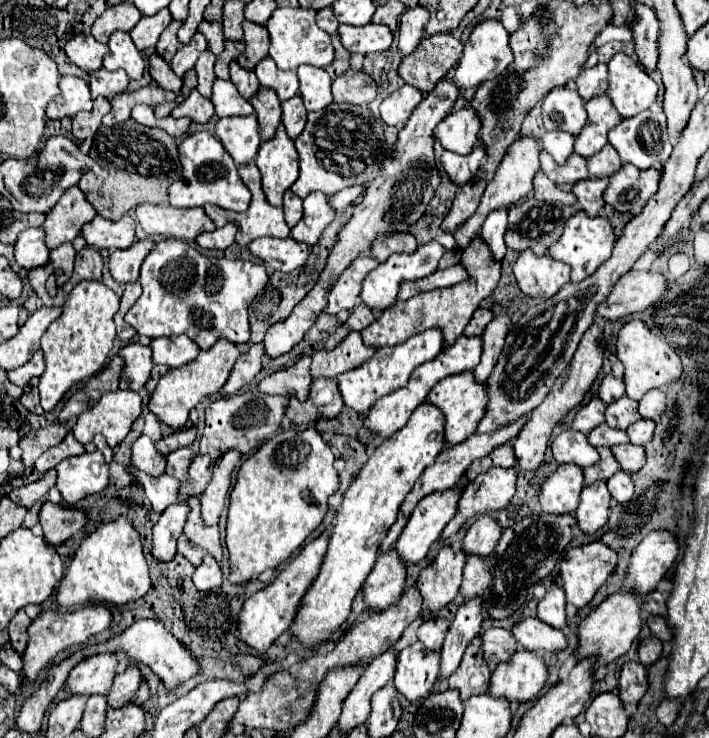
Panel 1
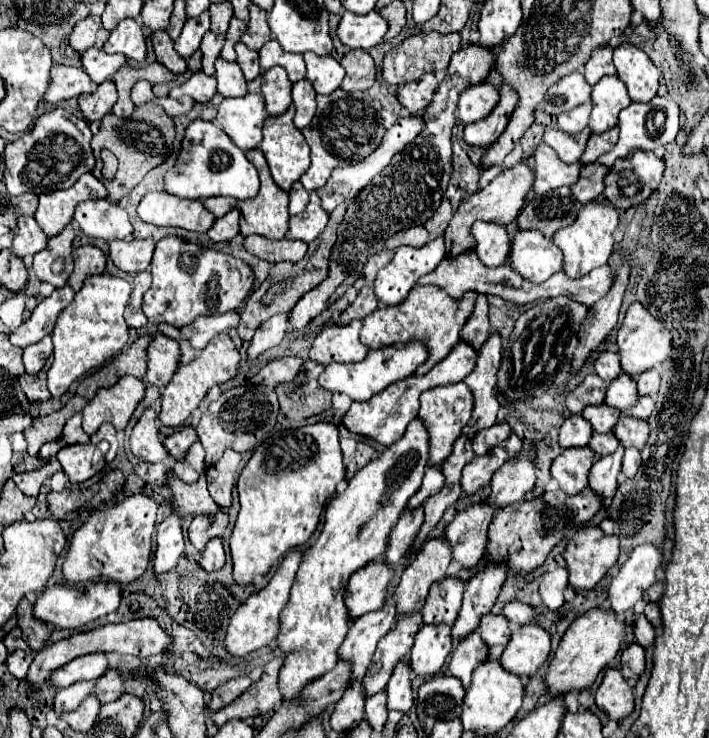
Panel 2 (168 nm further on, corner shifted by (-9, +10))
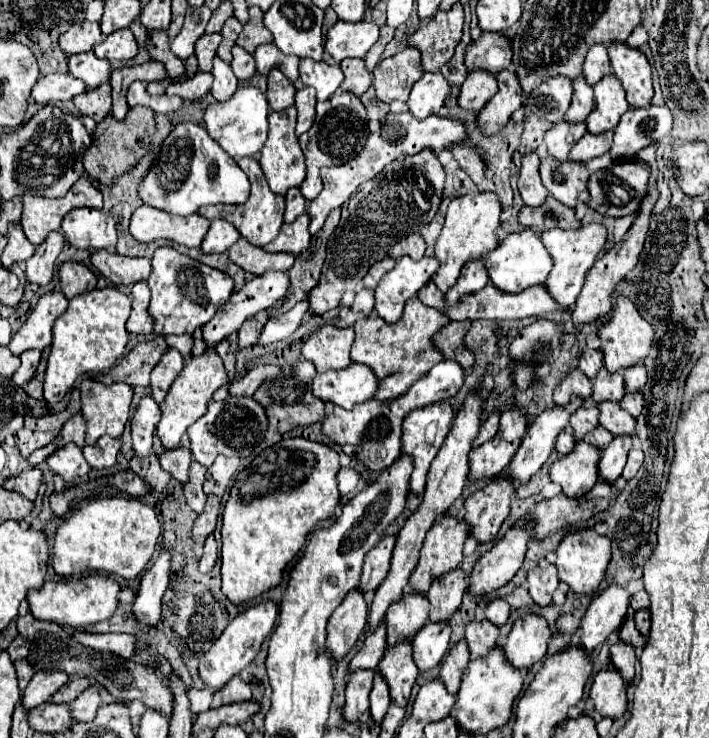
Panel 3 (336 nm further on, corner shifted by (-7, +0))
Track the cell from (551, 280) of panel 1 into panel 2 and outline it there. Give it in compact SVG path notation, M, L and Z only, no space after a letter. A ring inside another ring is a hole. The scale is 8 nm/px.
M519 230L511 240L507 266L531 282L543 282L563 268L563 254L539 230Z

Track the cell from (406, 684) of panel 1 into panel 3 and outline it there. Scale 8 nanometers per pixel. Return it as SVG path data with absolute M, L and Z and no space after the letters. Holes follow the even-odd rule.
M425 624L413 638L413 660L419 672L435 668L449 648L449 624Z

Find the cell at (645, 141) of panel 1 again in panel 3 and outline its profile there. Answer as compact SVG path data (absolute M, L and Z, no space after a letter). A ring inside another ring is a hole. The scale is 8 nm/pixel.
M651 104L645 108L629 108L613 130L613 160L633 160L639 150L657 144L671 132L671 128L673 114L667 106Z

